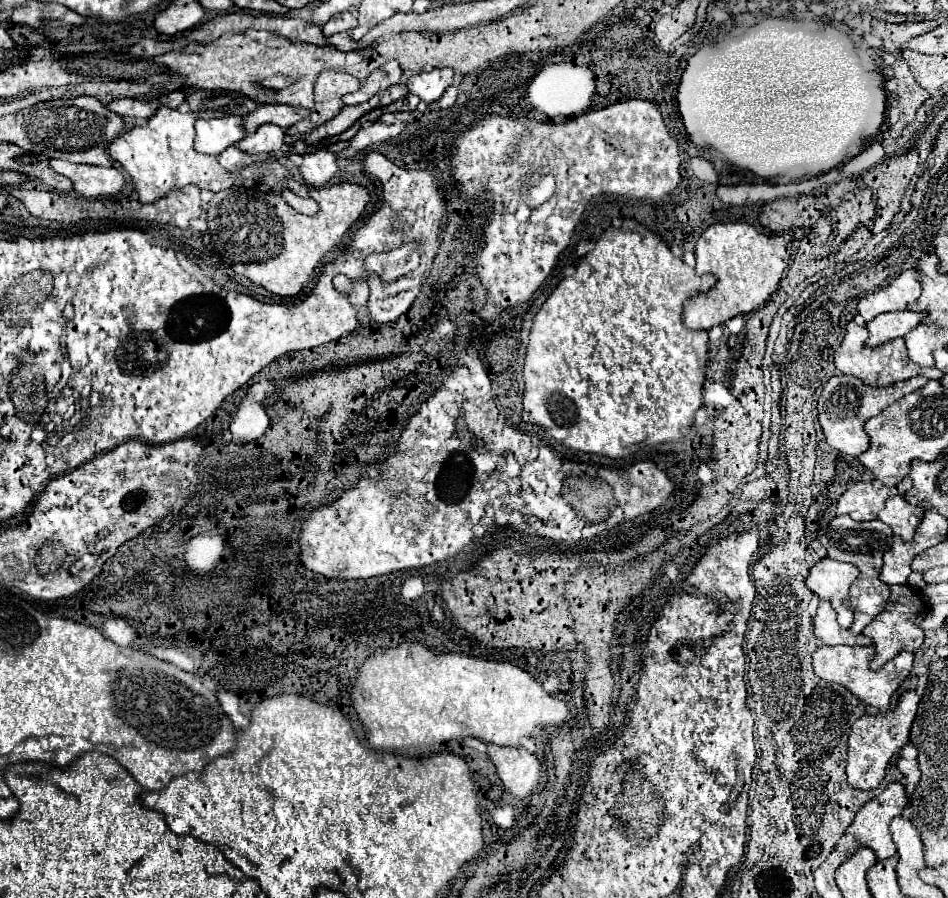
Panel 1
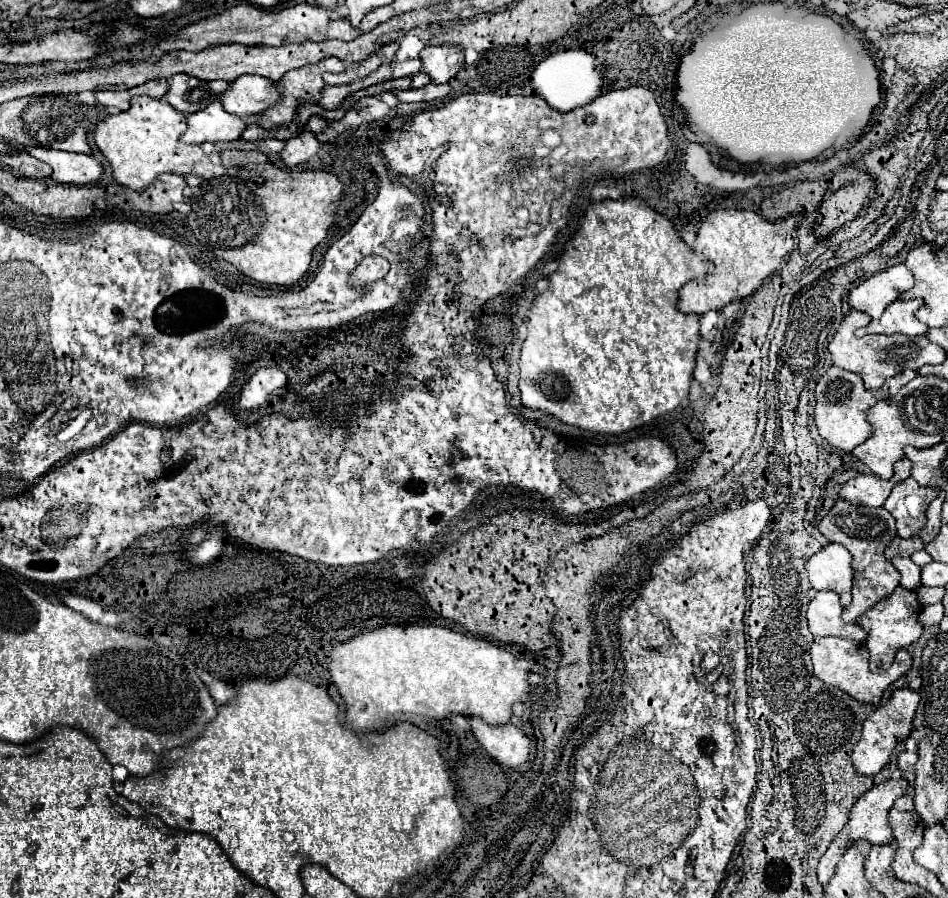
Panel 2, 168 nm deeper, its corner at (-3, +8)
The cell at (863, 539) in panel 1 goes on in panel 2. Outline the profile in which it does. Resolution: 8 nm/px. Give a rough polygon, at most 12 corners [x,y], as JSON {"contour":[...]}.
{"contour":[[838,498],[818,530],[852,554],[852,604],[842,620],[884,600],[900,572],[884,550],[892,514]]}

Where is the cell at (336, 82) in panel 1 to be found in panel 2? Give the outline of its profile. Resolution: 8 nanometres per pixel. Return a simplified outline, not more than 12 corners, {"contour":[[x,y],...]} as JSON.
{"contour":[[324,58],[286,72],[276,84],[280,98],[248,122],[264,130],[288,126],[296,108],[316,102],[322,72],[346,64]]}

